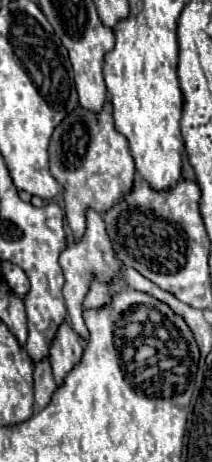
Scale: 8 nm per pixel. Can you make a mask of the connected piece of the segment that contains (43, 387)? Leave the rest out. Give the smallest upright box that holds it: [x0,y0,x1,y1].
[35,359,55,411]

